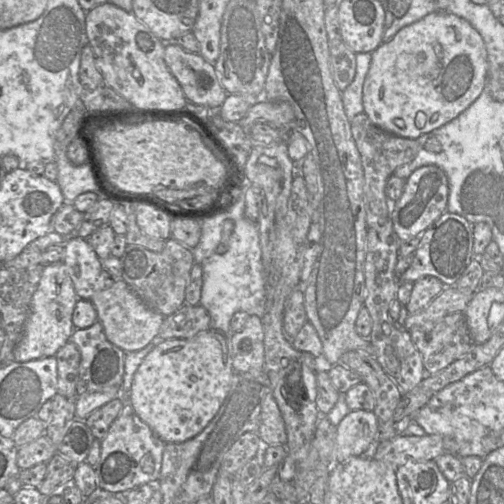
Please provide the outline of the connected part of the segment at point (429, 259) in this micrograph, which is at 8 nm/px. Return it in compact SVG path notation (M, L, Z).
M445 211L419 237L420 241L414 252L414 257L408 269L399 277L399 282L412 282L425 276L434 276L446 286L454 286L463 275L467 266L474 258L473 229L463 216Z

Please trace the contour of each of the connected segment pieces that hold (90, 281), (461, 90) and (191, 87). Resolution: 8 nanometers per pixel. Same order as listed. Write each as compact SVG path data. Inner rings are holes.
M78 236L66 237L64 261L78 299L90 300L103 290L102 261L87 239Z
M433 12L417 22L402 28L391 40L382 42L377 49L372 52L372 61L366 75L363 86L363 108L364 113L369 117L373 124L384 131L396 136L417 139L423 134L438 129L446 123L455 119L460 113L466 110L482 93L487 84L489 70L488 54L484 40L479 32L464 18L456 16L450 12ZM418 112L423 112L427 116L427 122L422 129L416 127L415 117Z
M166 43L164 60L188 101L209 109L222 106L228 94L218 79L214 63L175 43Z

